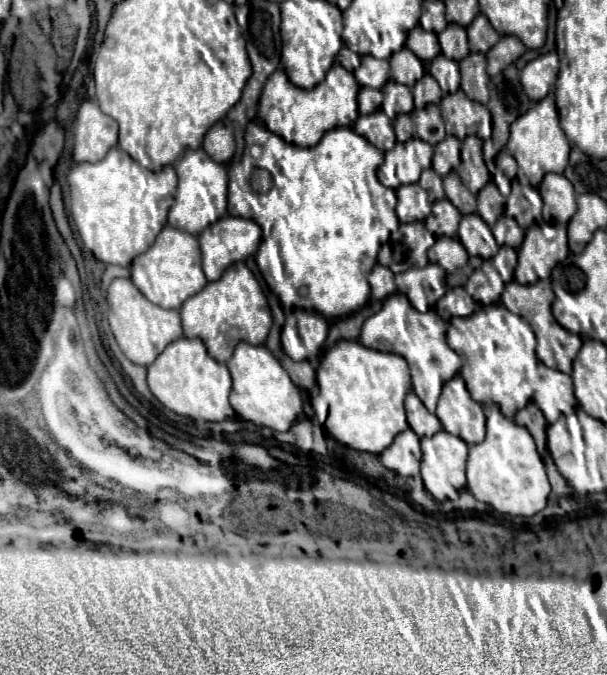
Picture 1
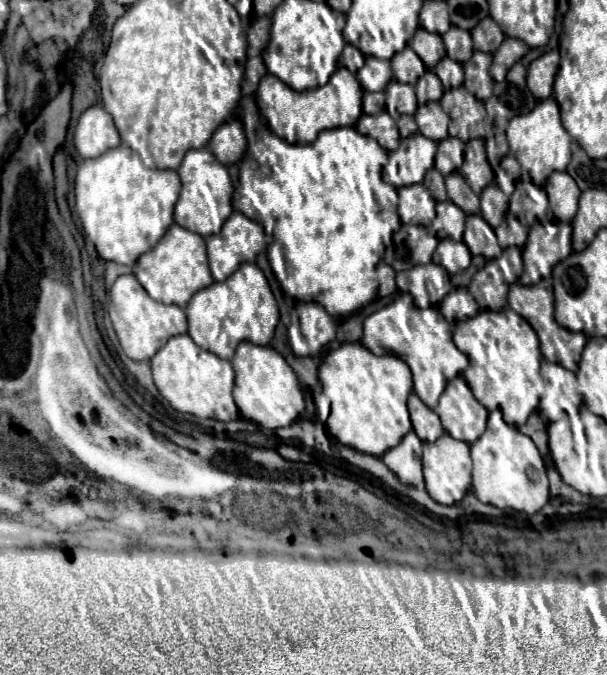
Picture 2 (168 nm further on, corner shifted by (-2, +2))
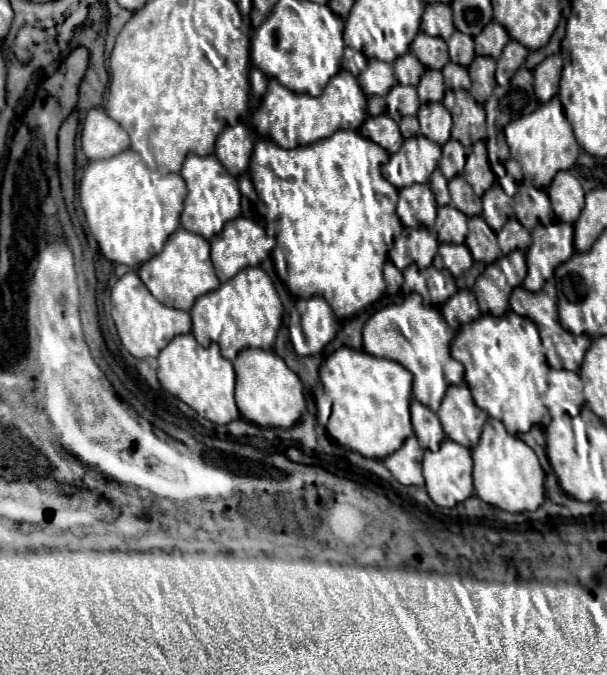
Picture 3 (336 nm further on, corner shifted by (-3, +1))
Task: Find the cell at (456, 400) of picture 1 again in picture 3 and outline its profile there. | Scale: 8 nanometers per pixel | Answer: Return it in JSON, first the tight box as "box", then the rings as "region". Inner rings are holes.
{"box":[437,383,487,447],"region":[[[465,383],[449,385],[437,411],[445,435],[465,447],[475,447],[487,415],[475,405]]]}

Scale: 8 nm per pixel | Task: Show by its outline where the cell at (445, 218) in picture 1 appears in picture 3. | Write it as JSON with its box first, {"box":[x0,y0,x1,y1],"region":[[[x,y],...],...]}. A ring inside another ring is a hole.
{"box":[434,207,467,244],"region":[[[439,207],[434,225],[440,243],[463,244],[467,235],[467,215],[455,207]]]}

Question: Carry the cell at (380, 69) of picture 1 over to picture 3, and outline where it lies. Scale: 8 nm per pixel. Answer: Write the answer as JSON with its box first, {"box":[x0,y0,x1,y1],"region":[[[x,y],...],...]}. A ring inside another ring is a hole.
{"box":[359,59,395,95],"region":[[[369,59],[367,69],[359,75],[359,85],[365,95],[387,95],[395,83],[393,65],[379,59]]]}

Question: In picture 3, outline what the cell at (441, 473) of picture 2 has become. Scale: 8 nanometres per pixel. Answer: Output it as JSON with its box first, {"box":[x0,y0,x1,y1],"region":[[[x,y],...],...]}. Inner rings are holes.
{"box":[423,439,473,507],"region":[[[445,439],[439,447],[439,451],[425,451],[423,457],[423,477],[427,483],[427,493],[439,507],[455,507],[457,503],[465,501],[473,495],[473,483],[471,483],[471,449],[463,447],[451,439]]]}

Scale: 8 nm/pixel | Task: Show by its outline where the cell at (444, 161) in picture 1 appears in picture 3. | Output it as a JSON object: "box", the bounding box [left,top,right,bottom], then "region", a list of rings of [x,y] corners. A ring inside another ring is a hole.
{"box":[439,139,465,179],"region":[[[449,139],[449,143],[443,145],[443,157],[439,161],[439,169],[447,179],[453,179],[455,175],[463,173],[465,165],[465,149],[459,141]]]}

